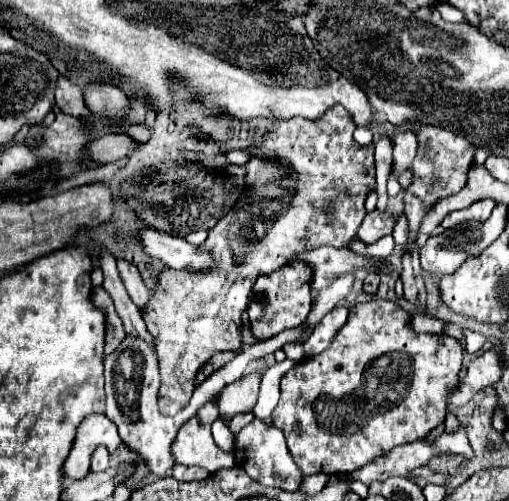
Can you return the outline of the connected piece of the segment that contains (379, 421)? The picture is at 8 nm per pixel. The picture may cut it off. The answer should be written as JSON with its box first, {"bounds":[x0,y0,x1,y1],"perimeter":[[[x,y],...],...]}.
{"bounds":[272,300,462,476],"perimeter":[[[370,300],[370,302],[356,304],[356,306],[350,308],[348,322],[344,324],[344,328],[336,334],[332,344],[322,354],[298,362],[292,370],[288,370],[282,376],[282,380],[280,380],[280,402],[272,412],[272,422],[274,422],[276,428],[280,428],[284,432],[288,450],[290,450],[296,466],[306,476],[318,474],[318,472],[324,472],[324,474],[352,474],[352,472],[360,470],[362,466],[374,462],[376,458],[384,456],[392,448],[428,436],[444,420],[450,390],[454,390],[460,384],[458,372],[460,372],[460,366],[462,366],[462,342],[458,338],[452,338],[452,336],[446,336],[446,334],[440,334],[440,336],[436,336],[436,334],[416,334],[410,326],[410,318],[412,316],[408,312],[404,312],[396,302],[390,302],[390,300]]]}

